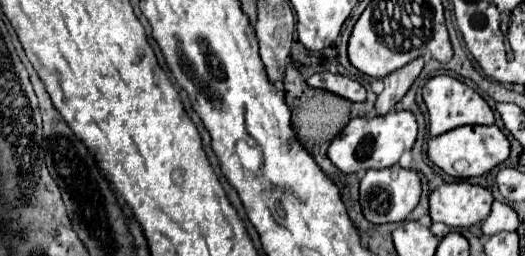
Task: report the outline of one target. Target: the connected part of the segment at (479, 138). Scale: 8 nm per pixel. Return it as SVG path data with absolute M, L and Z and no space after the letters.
M477 125L477 127L457 127L453 131L447 131L445 135L433 137L427 147L429 159L443 169L451 177L479 177L489 173L493 167L501 165L509 157L509 141L505 133L497 125Z

